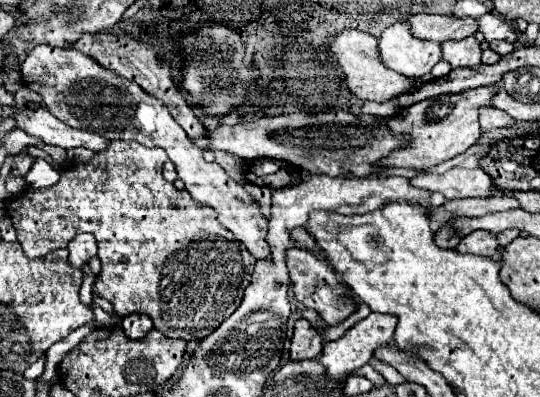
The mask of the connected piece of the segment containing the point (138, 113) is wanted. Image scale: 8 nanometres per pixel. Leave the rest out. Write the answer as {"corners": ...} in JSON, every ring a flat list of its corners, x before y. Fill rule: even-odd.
{"corners":[[39,44,21,64,21,74,25,86,37,92,49,112,67,126,85,132,99,132,99,136,107,140,137,140,143,146,165,148,193,200,213,206,217,210,219,222,233,232,235,240,247,246,255,260,267,260,271,256,269,244,265,240,267,220,259,212,259,204,255,204,255,200,239,184,235,184,235,180,231,180,217,162,203,160,201,148,189,140,185,130,171,118,167,106,161,100,149,96,131,80,115,76,115,72,95,64,95,60,73,48,53,48]]}

